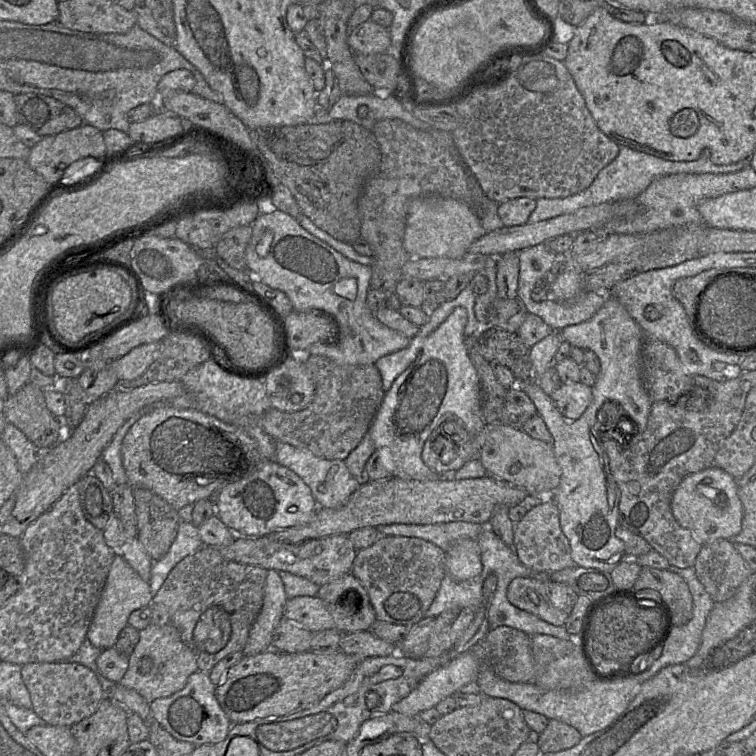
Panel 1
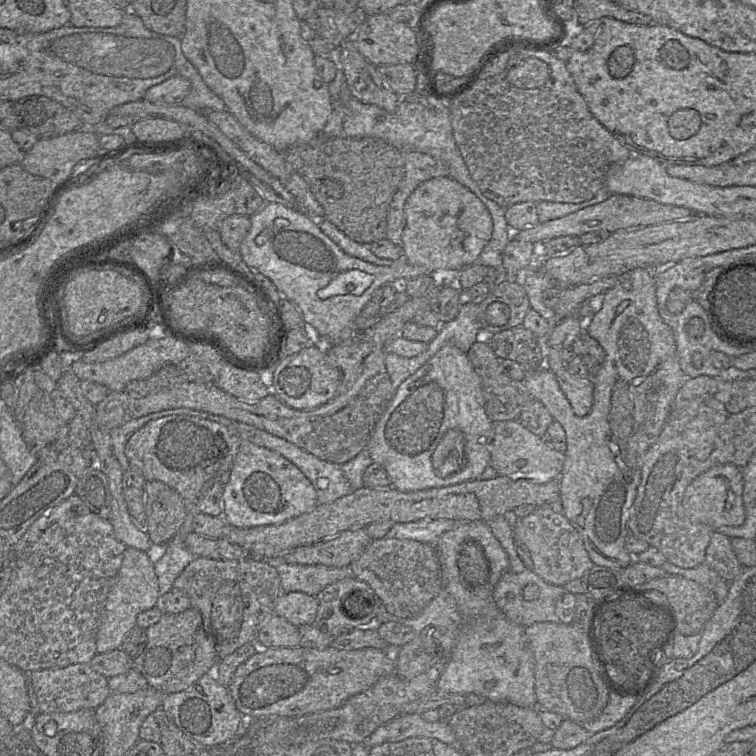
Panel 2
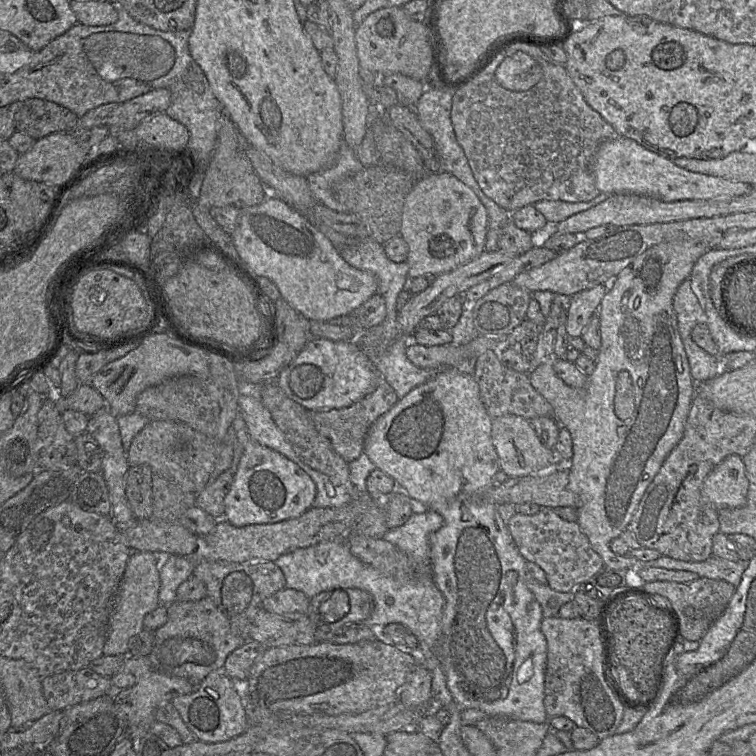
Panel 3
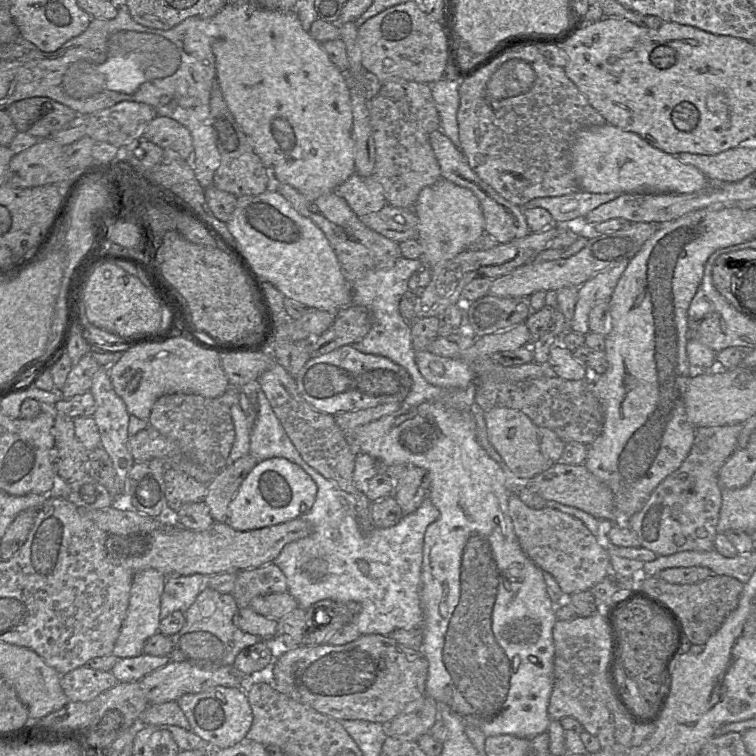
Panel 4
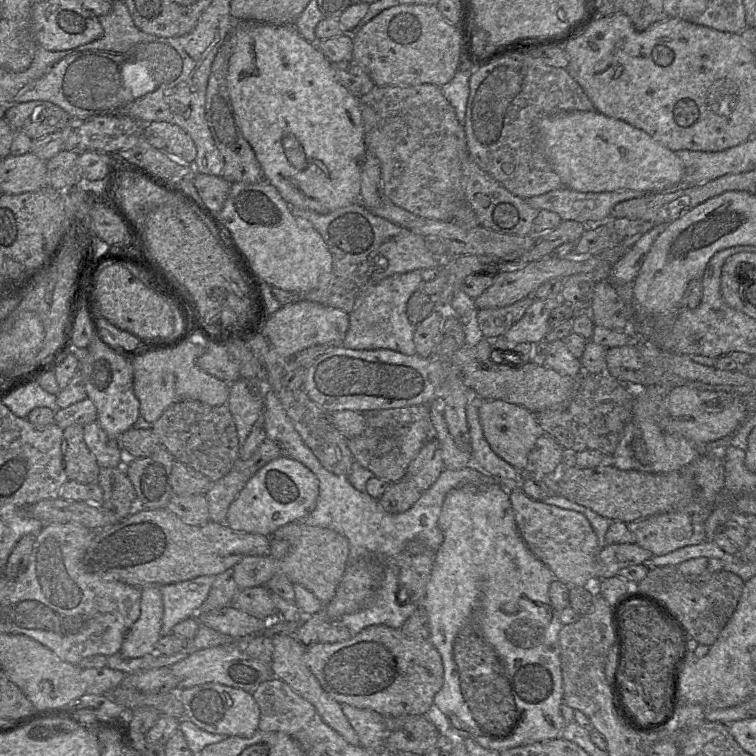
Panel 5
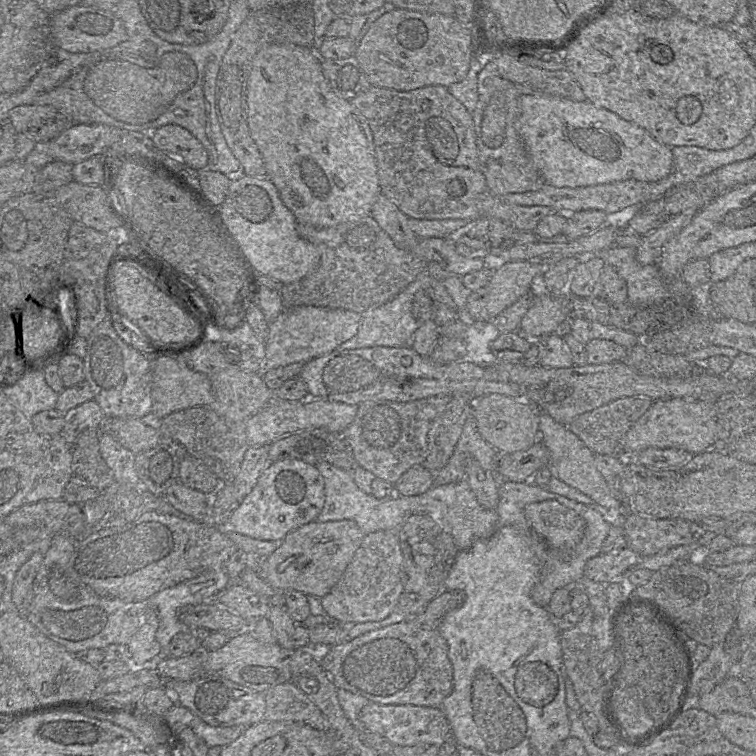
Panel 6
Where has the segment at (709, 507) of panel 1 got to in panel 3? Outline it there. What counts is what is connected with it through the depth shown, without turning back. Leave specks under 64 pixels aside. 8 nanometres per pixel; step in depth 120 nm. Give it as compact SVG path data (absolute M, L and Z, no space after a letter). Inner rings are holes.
M732 454L707 475L701 495L716 509L738 508L747 502L748 487L743 458Z

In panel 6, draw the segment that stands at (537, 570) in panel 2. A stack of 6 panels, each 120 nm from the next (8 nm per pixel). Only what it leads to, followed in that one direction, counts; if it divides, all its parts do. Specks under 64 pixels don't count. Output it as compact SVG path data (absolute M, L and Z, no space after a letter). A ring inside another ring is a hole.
M556 500L526 505L525 516L533 532L551 548L571 549L584 536L585 520Z

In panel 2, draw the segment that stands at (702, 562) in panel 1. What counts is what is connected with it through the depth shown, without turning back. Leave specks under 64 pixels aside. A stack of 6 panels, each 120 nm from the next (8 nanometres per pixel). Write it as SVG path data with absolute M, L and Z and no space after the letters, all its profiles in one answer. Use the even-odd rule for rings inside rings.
M718 531L712 533L703 563L728 582L731 582L743 568L731 547L730 538Z

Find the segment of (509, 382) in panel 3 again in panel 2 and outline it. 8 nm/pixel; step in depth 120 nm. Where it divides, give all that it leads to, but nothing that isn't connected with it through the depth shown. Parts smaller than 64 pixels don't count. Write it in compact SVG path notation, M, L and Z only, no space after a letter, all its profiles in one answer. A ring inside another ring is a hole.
M476 341L467 353L475 372L478 374L485 401L485 412L492 422L518 420L523 409L533 399L522 381L513 380L502 369L500 359L487 342Z

